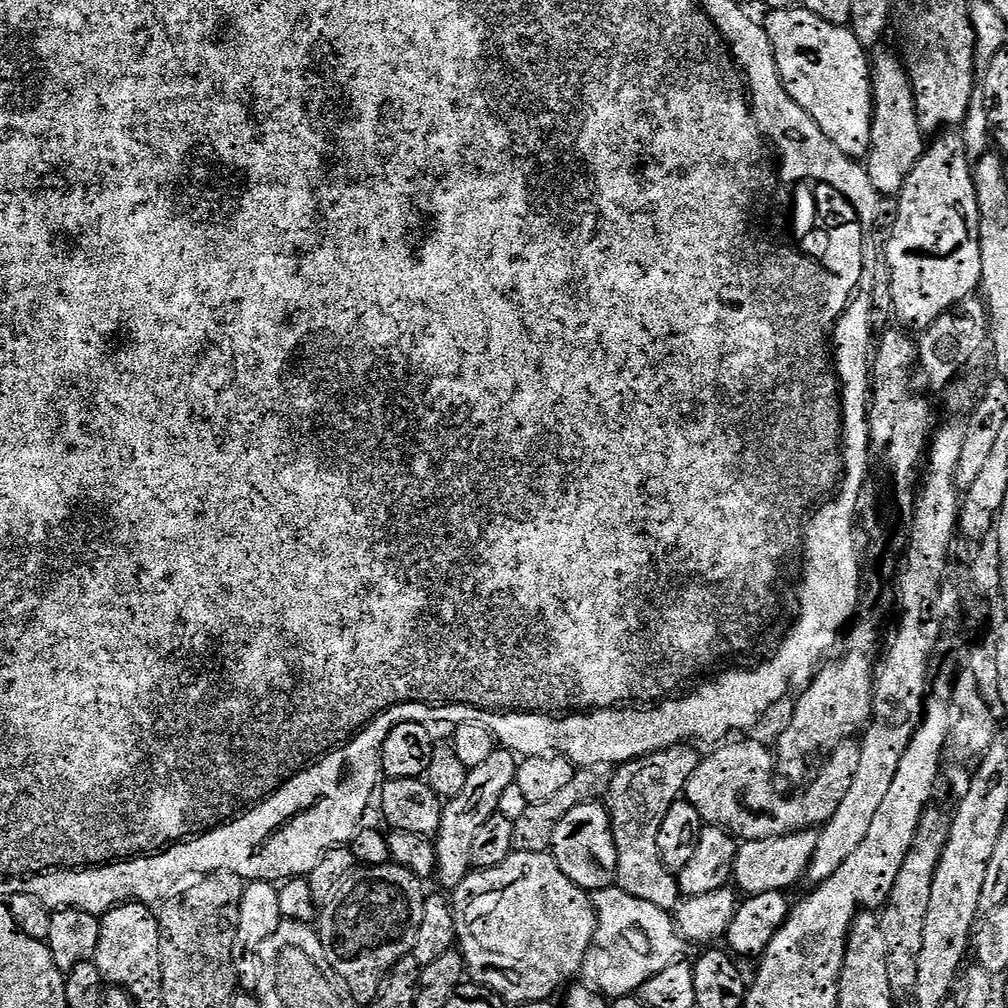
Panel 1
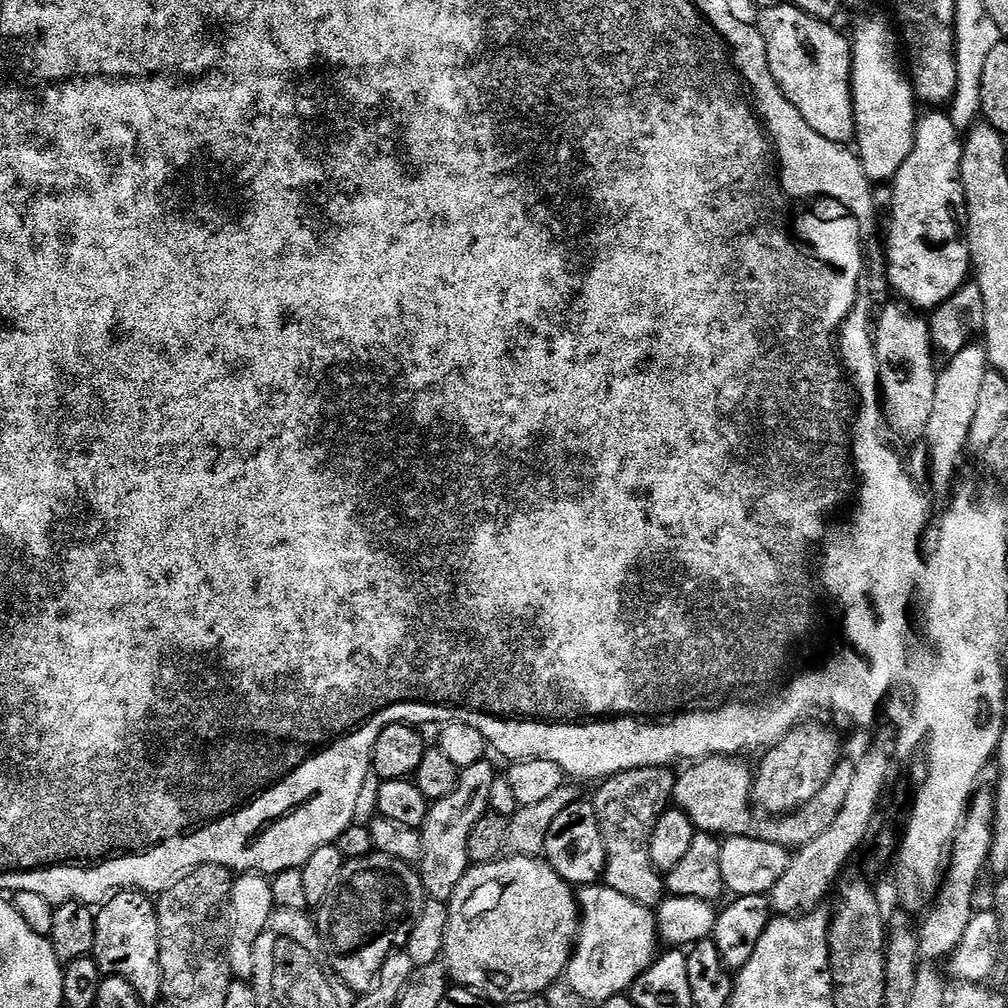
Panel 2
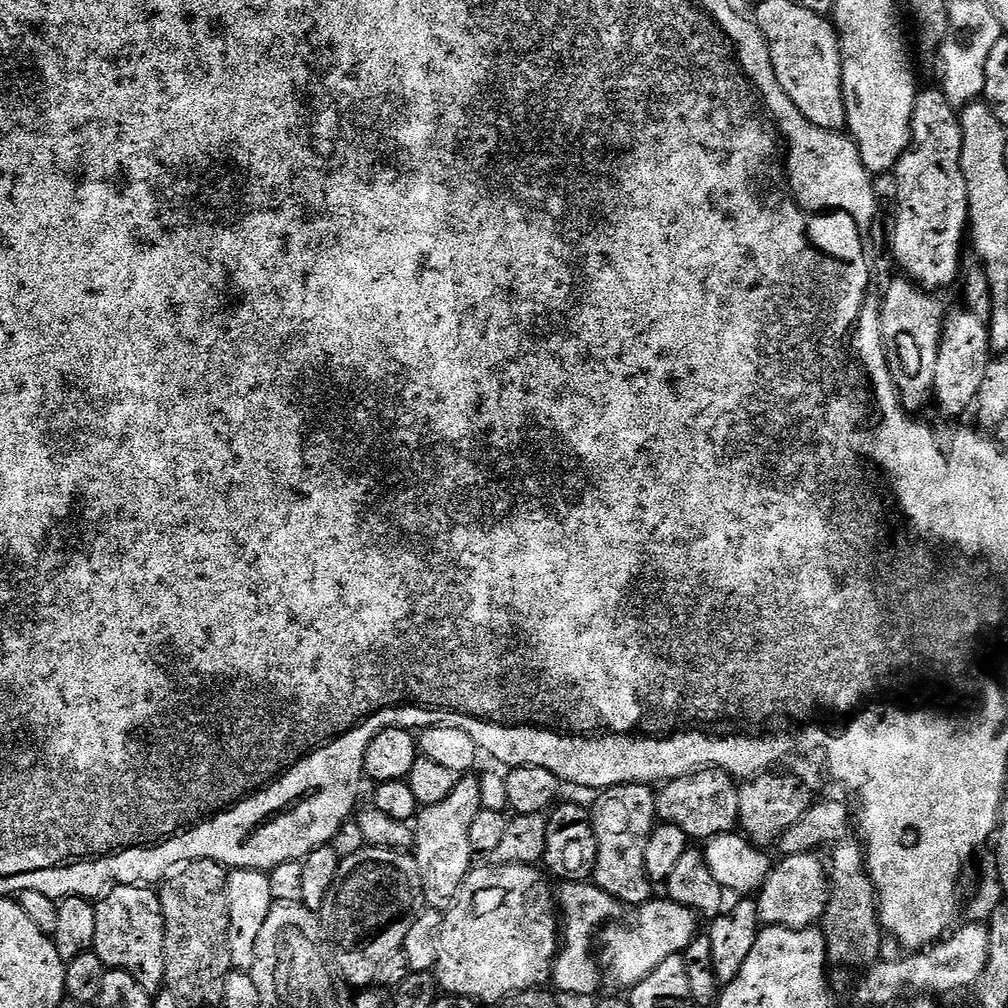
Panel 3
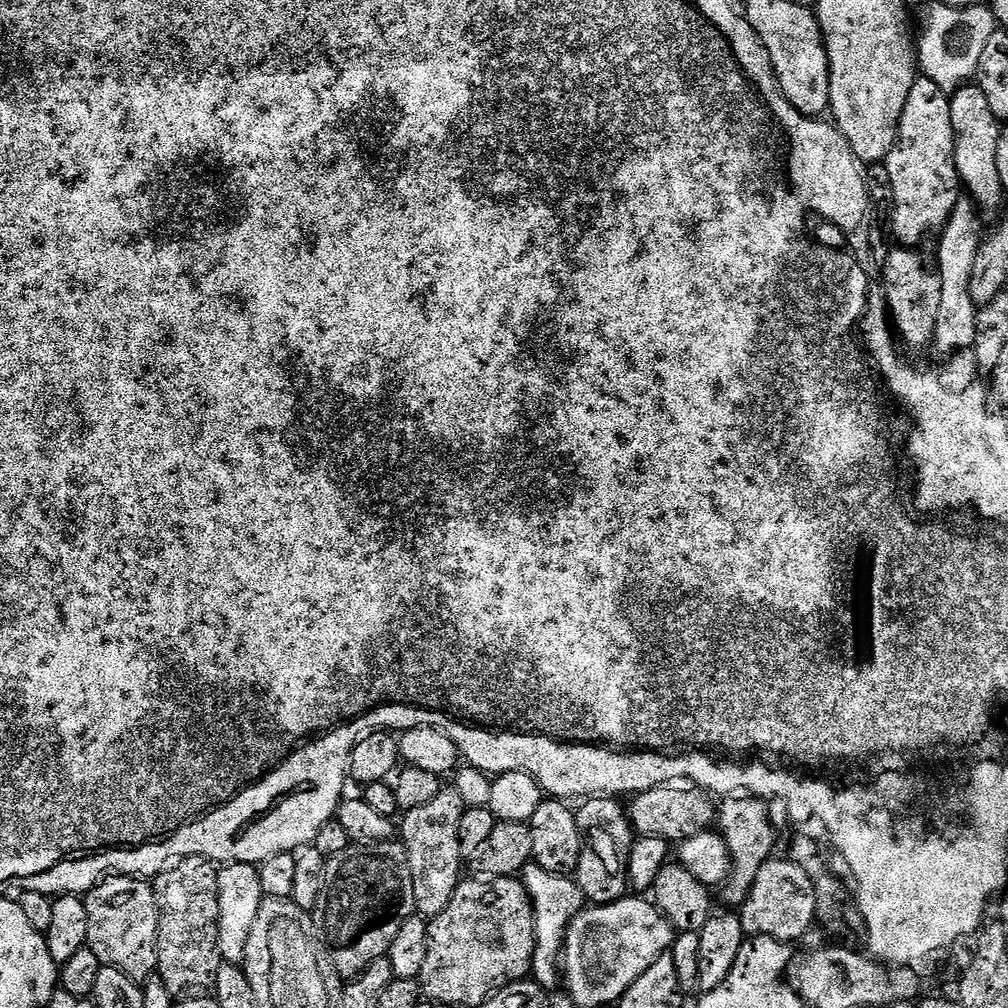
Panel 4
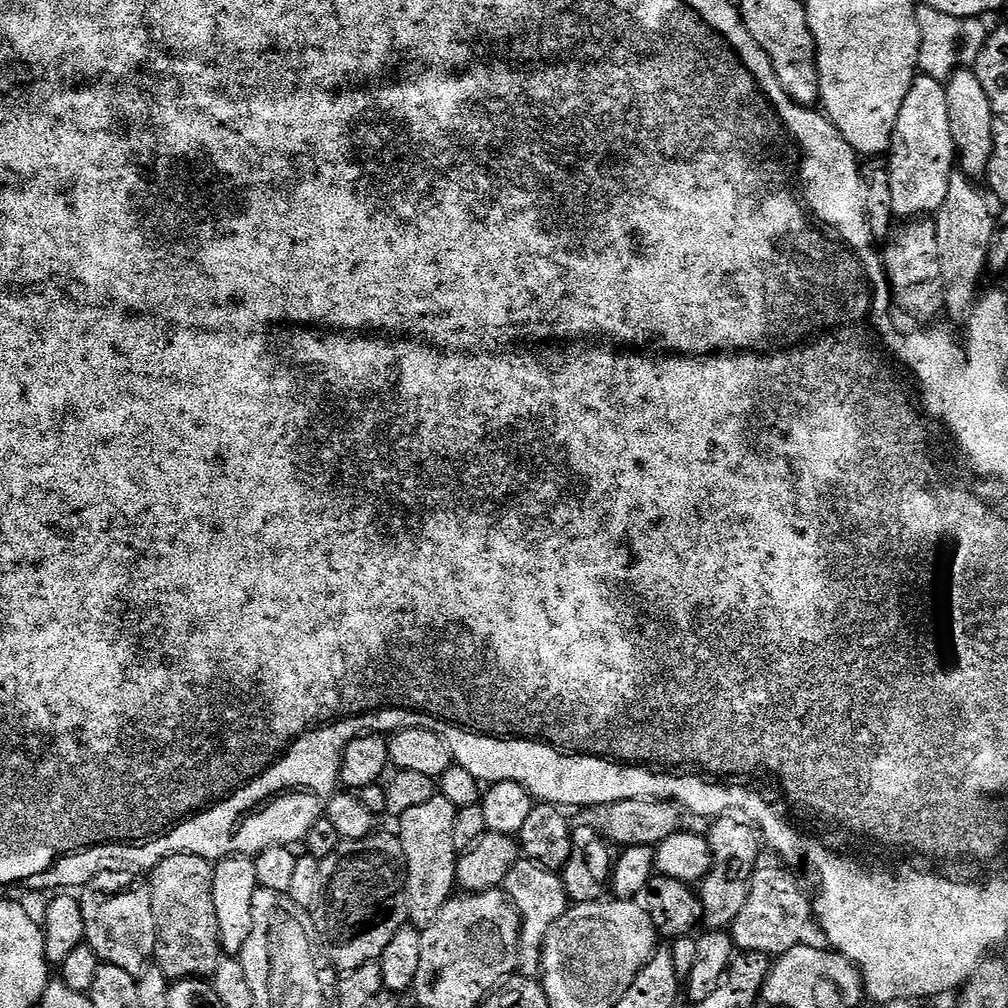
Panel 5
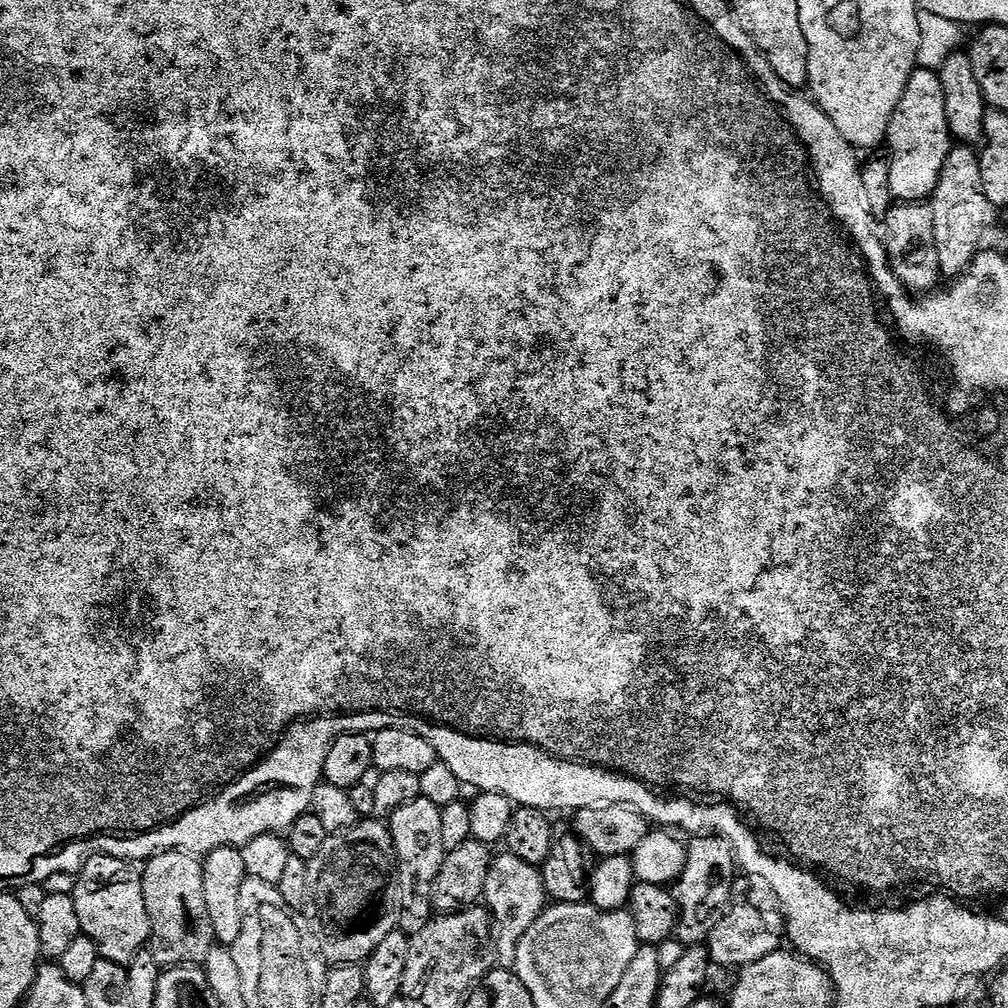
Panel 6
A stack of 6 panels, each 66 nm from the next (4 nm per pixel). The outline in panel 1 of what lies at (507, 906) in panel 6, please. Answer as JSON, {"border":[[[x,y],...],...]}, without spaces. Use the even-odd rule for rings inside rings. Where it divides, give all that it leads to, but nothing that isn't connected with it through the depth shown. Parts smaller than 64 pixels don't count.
{"border":[[[615,886],[593,892],[591,898],[592,905],[596,907],[596,929],[590,948],[586,950],[582,976],[601,996],[615,998],[639,993],[640,988],[654,978],[654,974],[666,970],[666,966],[676,963],[685,955],[686,941],[676,927],[672,912],[653,906],[651,902],[642,902],[642,898],[634,898],[634,894],[626,894],[626,890]]]}

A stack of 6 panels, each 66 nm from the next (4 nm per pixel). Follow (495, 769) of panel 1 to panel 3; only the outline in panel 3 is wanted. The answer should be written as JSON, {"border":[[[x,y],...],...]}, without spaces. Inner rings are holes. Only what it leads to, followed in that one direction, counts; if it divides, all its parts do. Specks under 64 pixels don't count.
{"border":[[[465,775],[450,790],[449,796],[434,806],[423,806],[414,817],[412,848],[420,875],[420,895],[432,910],[447,910],[458,894],[460,884],[474,867],[474,853],[470,850],[470,826],[481,810],[480,784],[475,775]]]}

